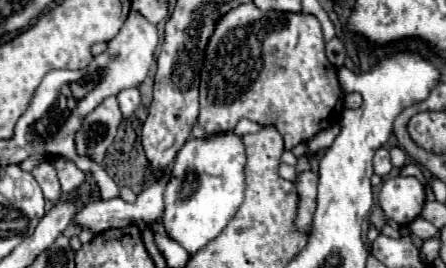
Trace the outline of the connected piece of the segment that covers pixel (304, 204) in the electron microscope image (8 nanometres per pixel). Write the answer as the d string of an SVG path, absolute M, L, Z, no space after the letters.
M305 171L297 175L293 181L297 191L299 191L299 207L297 207L297 217L295 217L295 229L297 231L309 231L311 219L315 213L315 199L317 199L317 175L311 171Z

